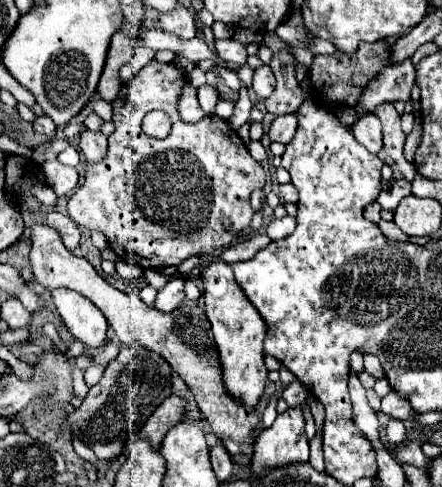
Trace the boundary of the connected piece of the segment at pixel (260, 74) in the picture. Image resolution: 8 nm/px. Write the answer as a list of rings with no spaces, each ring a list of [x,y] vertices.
[[[260,66],[254,70],[254,78],[252,78],[252,90],[254,90],[254,96],[260,98],[260,100],[266,100],[272,90],[274,90],[274,74],[270,70],[270,66]]]

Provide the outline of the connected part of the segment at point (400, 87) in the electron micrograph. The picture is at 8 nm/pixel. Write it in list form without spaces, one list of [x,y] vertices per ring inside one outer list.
[[[412,60],[400,62],[400,66],[386,66],[378,78],[374,78],[360,102],[356,106],[358,114],[364,116],[368,110],[374,110],[380,102],[396,102],[396,100],[410,100],[410,90],[414,86],[414,64]]]

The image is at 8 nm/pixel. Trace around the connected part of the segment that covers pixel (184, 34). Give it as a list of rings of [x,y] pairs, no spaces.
[[[178,4],[174,12],[170,14],[162,14],[160,16],[160,24],[166,32],[172,32],[180,38],[194,38],[196,36],[196,28],[194,28],[194,16],[186,10],[184,4]]]

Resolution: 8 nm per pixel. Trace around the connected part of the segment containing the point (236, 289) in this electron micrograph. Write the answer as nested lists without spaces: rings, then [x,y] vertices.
[[[216,260],[202,272],[202,288],[206,302],[206,316],[212,324],[216,350],[220,354],[220,368],[226,392],[242,406],[256,406],[264,394],[268,370],[264,366],[262,342],[266,338],[266,326],[258,310],[252,308],[240,286],[234,282],[230,264]]]

